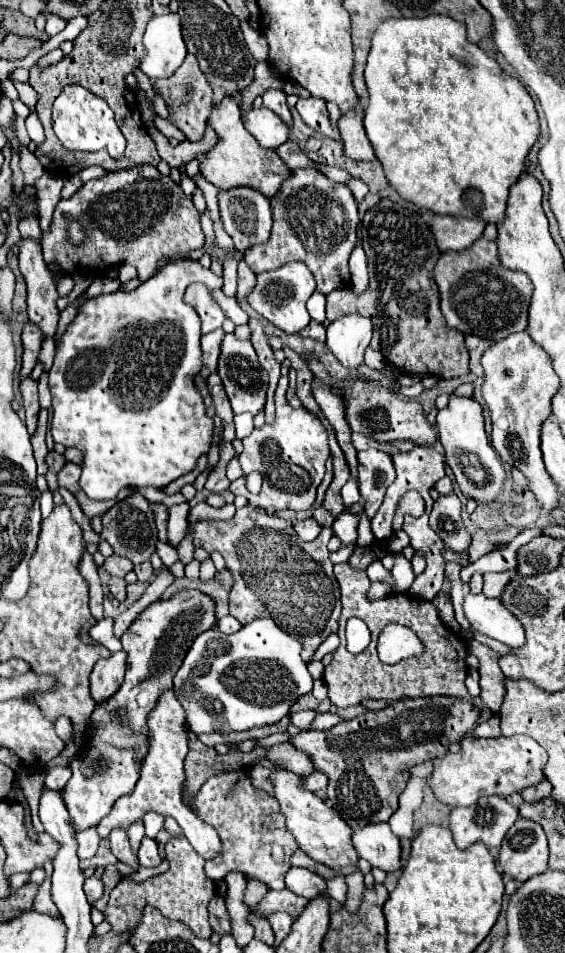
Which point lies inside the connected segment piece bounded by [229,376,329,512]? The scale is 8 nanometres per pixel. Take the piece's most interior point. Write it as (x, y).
(291, 454)

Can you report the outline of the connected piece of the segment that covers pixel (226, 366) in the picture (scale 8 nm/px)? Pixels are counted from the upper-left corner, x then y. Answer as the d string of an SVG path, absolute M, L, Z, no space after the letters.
M225 334L223 344L221 344L221 358L219 358L219 370L217 372L223 380L225 392L229 396L229 402L231 402L235 414L249 412L255 416L265 408L269 378L267 378L267 374L263 378L263 368L257 362L257 354L255 354L249 340L237 340L233 334Z

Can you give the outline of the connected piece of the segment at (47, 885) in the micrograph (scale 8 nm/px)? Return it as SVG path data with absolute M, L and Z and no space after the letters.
M46 877L40 885L38 894L34 900L34 910L53 917L61 916L59 910L51 899L51 878Z

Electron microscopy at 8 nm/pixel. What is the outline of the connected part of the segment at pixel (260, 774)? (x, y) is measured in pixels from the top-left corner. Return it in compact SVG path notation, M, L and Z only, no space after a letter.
M251 764L249 770L251 770L255 786L259 786L259 790L265 790L267 794L273 794L273 784L269 780L269 770L263 764Z

